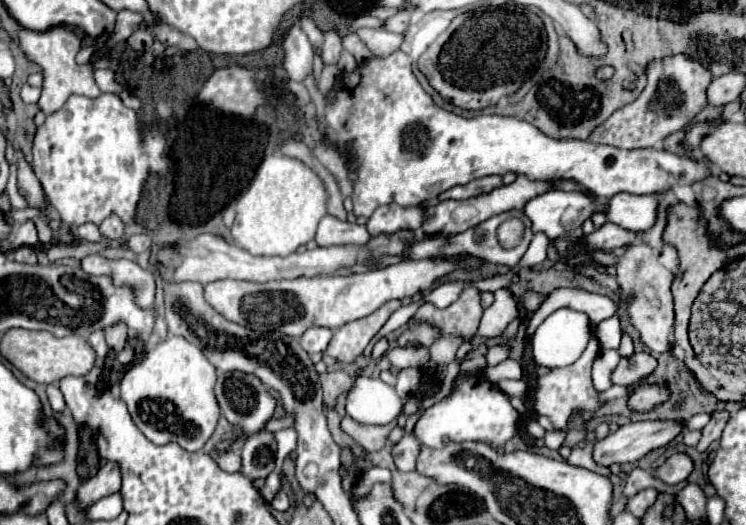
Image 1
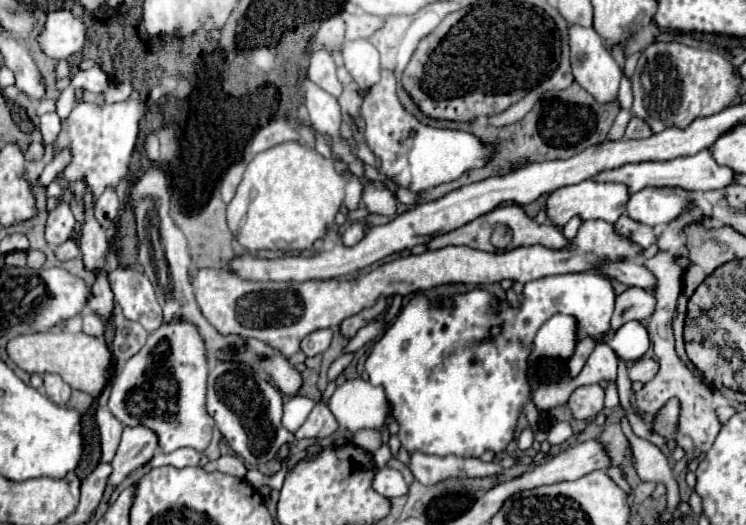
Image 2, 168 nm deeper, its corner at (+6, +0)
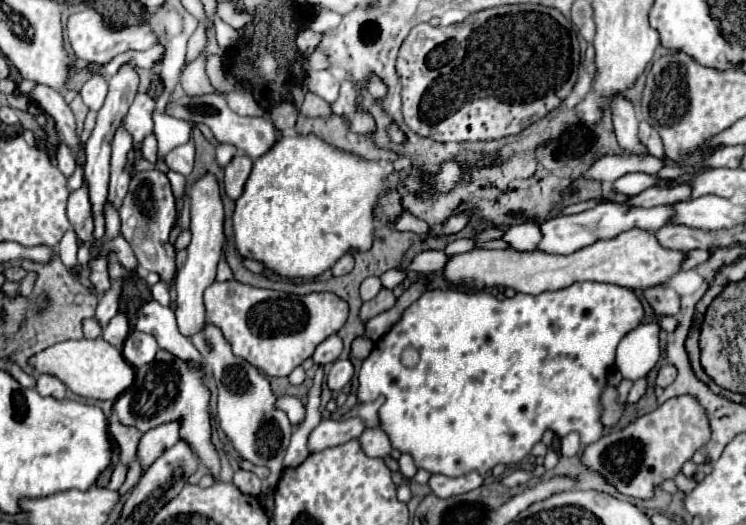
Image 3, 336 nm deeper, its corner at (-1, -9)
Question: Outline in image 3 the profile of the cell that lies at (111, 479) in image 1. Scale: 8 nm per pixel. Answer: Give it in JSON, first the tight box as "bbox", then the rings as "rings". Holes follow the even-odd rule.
{"bbox":[138,421,180,469],"rings":[[[170,421],[146,431],[138,443],[138,459],[148,469],[166,449],[180,439],[180,421]]]}

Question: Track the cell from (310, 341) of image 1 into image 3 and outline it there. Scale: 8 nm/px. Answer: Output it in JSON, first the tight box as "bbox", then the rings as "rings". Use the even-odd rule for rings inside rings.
{"bbox":[312,335,342,365],"rings":[[[330,335],[326,341],[322,341],[316,347],[312,359],[316,365],[326,365],[326,363],[334,363],[340,357],[340,353],[342,353],[342,339],[338,335]]]}

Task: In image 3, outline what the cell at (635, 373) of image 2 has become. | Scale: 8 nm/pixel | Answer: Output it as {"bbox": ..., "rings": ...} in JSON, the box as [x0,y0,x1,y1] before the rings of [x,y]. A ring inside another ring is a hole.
{"bbox":[656,365,676,387],"rings":[[[666,365],[666,367],[660,369],[658,379],[656,379],[656,385],[660,385],[660,387],[668,387],[674,379],[676,379],[676,367],[674,367],[674,365]]]}

